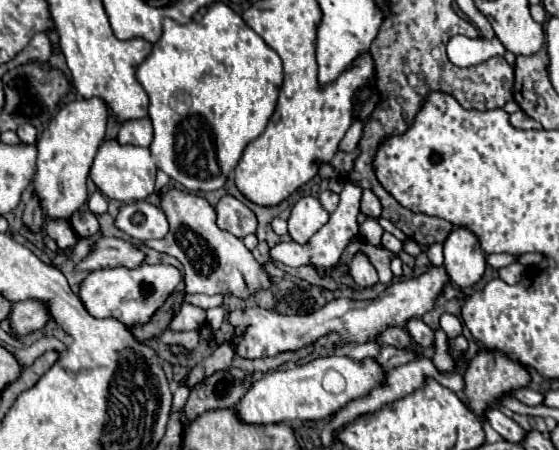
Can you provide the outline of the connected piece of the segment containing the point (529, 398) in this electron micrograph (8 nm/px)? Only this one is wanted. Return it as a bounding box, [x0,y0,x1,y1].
[510,387,542,405]

